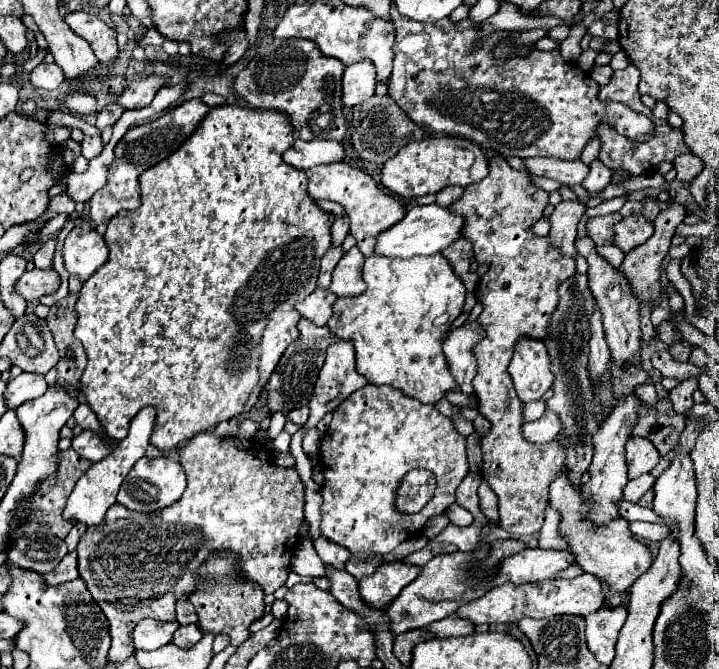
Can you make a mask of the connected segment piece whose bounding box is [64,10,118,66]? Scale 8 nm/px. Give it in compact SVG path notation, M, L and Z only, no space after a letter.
M72 12L66 18L66 24L82 38L86 38L96 54L96 58L104 64L110 66L116 56L118 56L118 46L116 46L116 32L108 28L96 14L88 12Z

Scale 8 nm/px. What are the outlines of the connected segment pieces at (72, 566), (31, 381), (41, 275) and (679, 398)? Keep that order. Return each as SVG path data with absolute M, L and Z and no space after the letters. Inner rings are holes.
M70 552L64 556L64 560L60 562L60 566L56 566L56 570L48 572L42 576L46 584L50 586L58 586L58 584L64 584L68 580L74 580L78 578L78 570L76 570L76 552Z
M22 372L18 378L14 378L6 384L6 392L4 392L6 406L10 410L16 410L22 402L28 402L28 400L42 396L46 388L48 388L48 384L46 384L42 374Z
M38 268L26 272L16 284L16 290L20 290L26 302L34 302L46 294L54 294L58 288L60 276L54 270L38 270Z
M691 377L686 381L682 381L680 386L676 386L670 392L670 398L672 398L672 404L674 404L676 412L686 414L694 406L694 400L692 400L692 392L694 390L698 390L698 379Z

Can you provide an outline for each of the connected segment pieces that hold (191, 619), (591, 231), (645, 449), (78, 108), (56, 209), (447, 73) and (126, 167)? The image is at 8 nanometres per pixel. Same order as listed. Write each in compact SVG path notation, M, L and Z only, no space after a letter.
M178 602L176 604L176 622L180 626L184 624L196 624L196 614L194 614L194 606L190 602Z
M620 212L606 214L606 216L600 216L600 218L590 218L588 224L586 224L588 236L594 240L596 246L614 244L614 224L620 222L620 220L622 220Z
M630 438L626 444L628 480L650 472L658 464L658 450L646 438Z
M70 94L66 98L66 106L78 114L92 114L96 112L96 98L88 94Z
M60 194L56 198L50 200L50 206L48 206L48 214L44 214L46 220L50 220L54 214L60 214L60 212L74 212L74 202L68 198L68 194Z
M394 2L390 6L390 18L396 34L396 58L388 92L416 124L428 126L436 134L462 134L478 146L492 148L502 156L550 156L560 160L580 158L588 140L598 136L600 124L608 124L622 136L636 142L648 142L654 136L654 124L650 118L634 112L620 102L600 102L600 86L590 76L586 76L574 62L566 62L558 50L542 52L538 48L532 48L532 52L524 58L492 58L492 46L496 46L500 38L510 36L516 44L532 46L536 40L540 40L540 30L524 30L520 34L496 32L492 34L492 38L488 38L488 42L484 42L480 50L470 52L470 46L480 30L480 26L472 26L470 20L462 20L458 24L452 24L450 18L442 18L440 22L432 24L412 22L410 18L398 14Z
M194 98L194 100L188 100L188 102L168 110L164 116L160 116L158 120L154 120L150 124L142 124L142 126L128 130L114 150L116 158L110 166L106 186L90 198L90 218L94 220L94 224L108 222L120 210L136 210L136 206L142 204L138 176L144 170L148 170L154 164L168 158L170 152L178 150L192 136L192 132L198 128L198 124L204 120L204 116L208 112L210 112L210 108L202 102L202 98Z

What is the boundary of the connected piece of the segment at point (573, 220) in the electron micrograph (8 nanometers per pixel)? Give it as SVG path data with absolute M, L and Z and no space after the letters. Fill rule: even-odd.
M560 202L552 216L550 216L550 222L552 222L552 230L550 230L550 242L554 246L558 246L564 254L576 258L576 264L578 264L578 272L580 274L586 274L588 270L588 262L578 256L576 252L576 246L574 246L574 240L576 240L576 226L580 222L584 214L584 204L580 202Z

